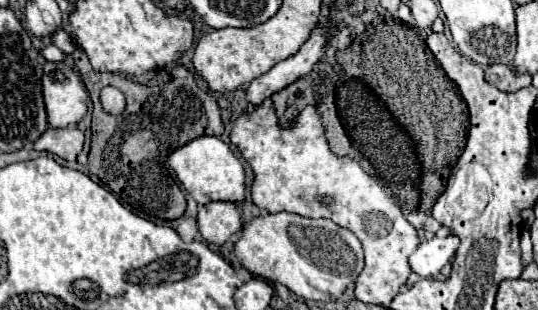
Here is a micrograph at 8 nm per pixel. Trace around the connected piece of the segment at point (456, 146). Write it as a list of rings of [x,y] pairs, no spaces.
[[[381,16],[367,24],[365,32],[357,34],[349,48],[337,52],[337,62],[349,76],[367,82],[393,117],[411,134],[423,168],[419,210],[429,214],[443,194],[447,178],[467,144],[469,110],[457,84],[447,78],[441,64],[419,36],[419,30],[405,22],[397,22],[391,16]]]

